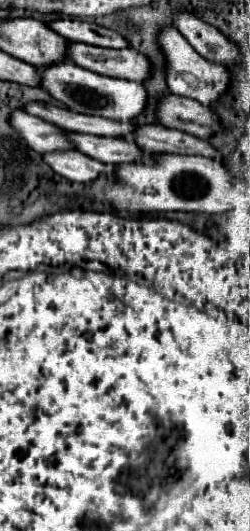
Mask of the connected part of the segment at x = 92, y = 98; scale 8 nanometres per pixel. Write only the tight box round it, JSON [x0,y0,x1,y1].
[39,62,147,122]

